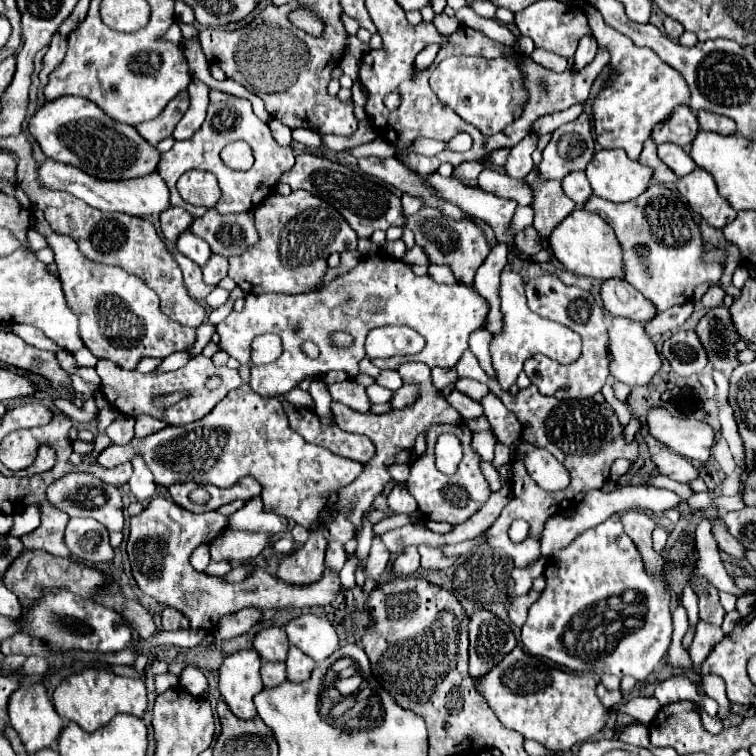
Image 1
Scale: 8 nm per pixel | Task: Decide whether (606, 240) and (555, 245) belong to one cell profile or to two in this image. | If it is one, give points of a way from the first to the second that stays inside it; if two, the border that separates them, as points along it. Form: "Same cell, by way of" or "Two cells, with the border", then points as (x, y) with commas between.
Same cell, by way of (581, 239)

